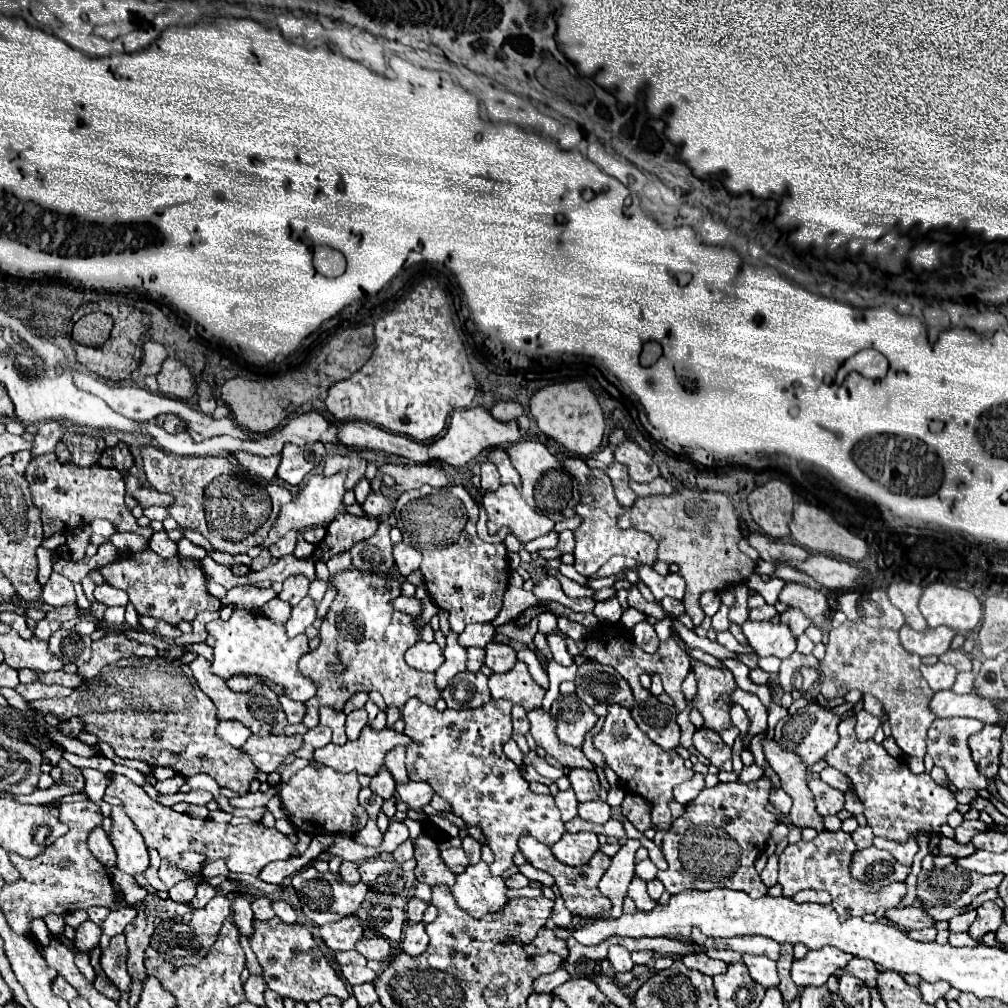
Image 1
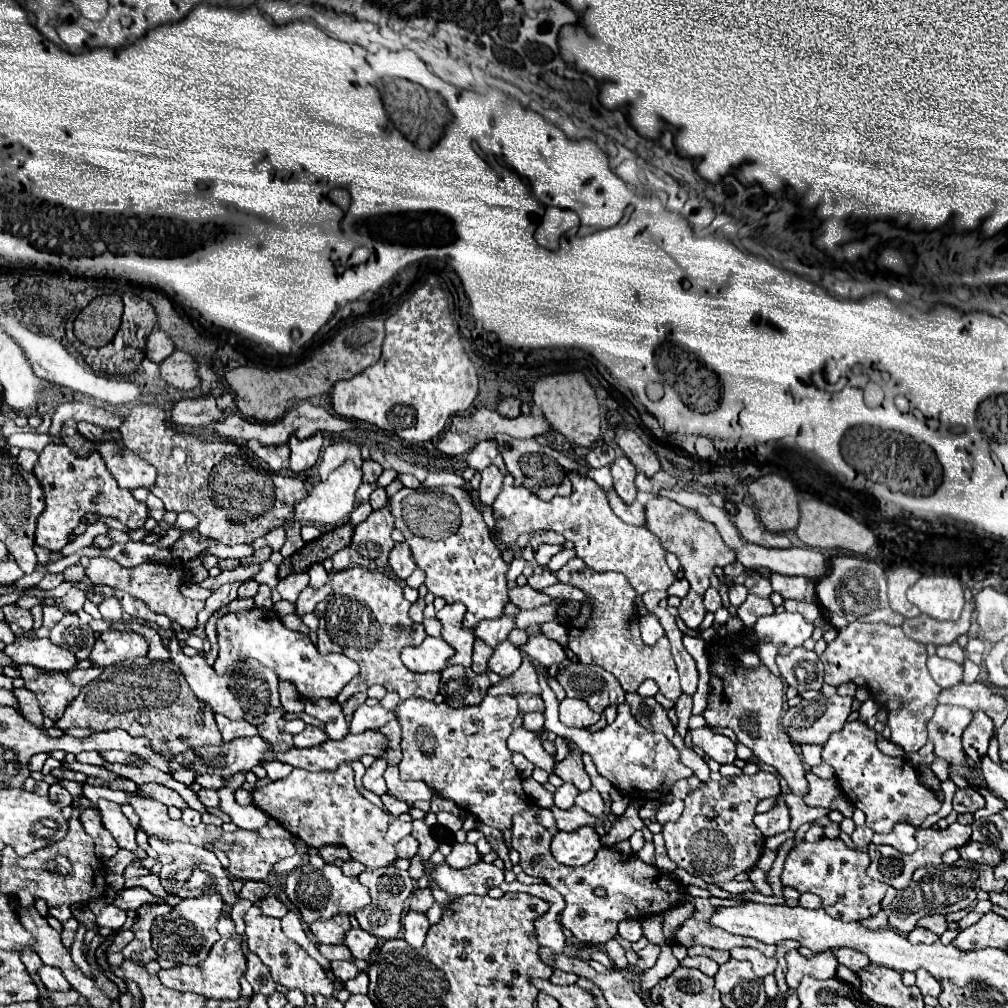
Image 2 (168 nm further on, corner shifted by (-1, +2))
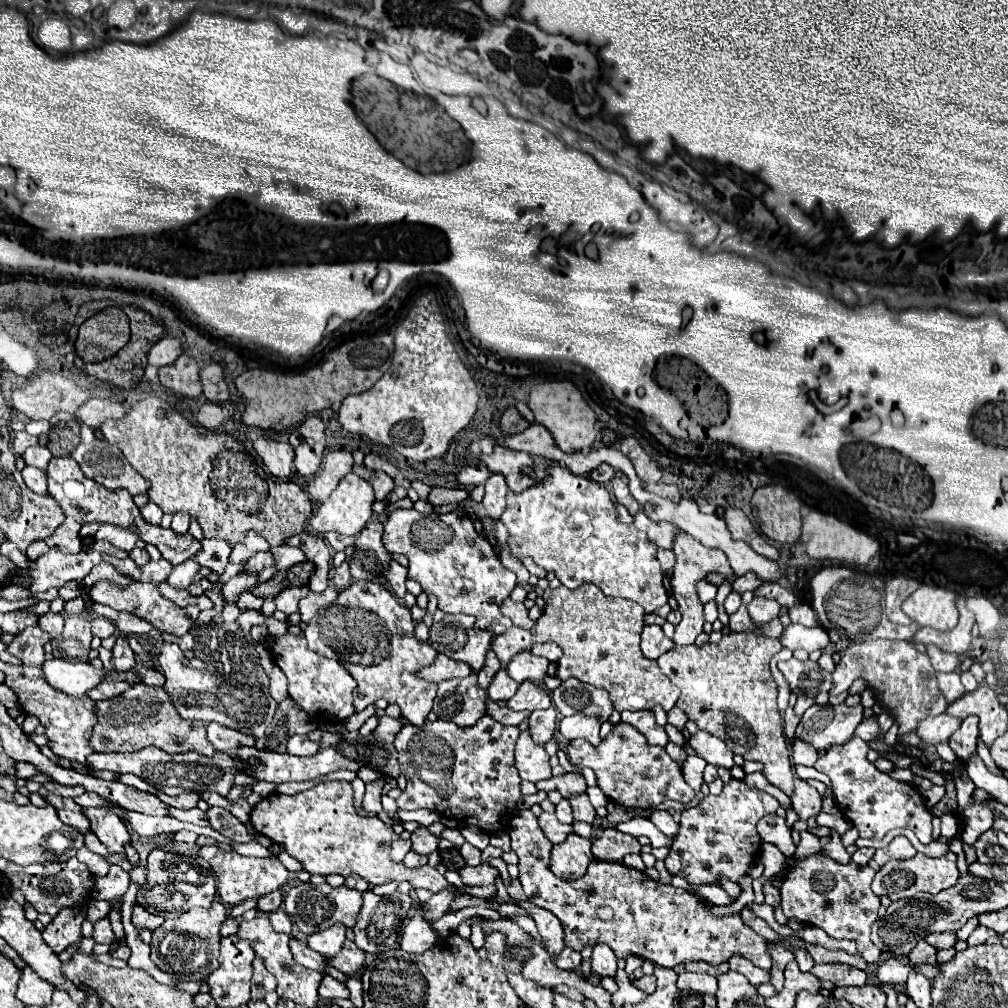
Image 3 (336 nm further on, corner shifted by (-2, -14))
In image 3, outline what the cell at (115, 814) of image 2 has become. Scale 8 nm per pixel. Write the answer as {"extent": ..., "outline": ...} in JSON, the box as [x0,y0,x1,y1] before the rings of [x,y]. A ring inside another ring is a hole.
{"extent":[82,808,130,852],"outline":[[[84,808],[82,814],[90,820],[92,832],[110,852],[124,852],[124,844],[130,842],[126,822],[110,808]]]}

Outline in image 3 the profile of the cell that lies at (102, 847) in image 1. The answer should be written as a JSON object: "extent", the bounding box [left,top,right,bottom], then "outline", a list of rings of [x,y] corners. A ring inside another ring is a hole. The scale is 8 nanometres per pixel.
{"extent":[46,792,90,834],"outline":[[[48,792],[46,802],[56,808],[58,816],[60,816],[60,820],[62,820],[64,824],[78,828],[82,834],[86,834],[86,832],[90,830],[90,826],[88,826],[90,822],[86,820],[86,816],[82,816],[82,808],[80,808],[72,798],[62,798],[62,796],[58,796],[58,794]]]}

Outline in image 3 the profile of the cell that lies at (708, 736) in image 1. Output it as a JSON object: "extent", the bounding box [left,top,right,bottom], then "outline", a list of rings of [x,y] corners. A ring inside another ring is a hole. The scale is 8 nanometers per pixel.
{"extent":[688,730,734,770],"outline":[[[698,730],[696,734],[690,736],[688,744],[698,752],[700,758],[704,758],[710,764],[722,766],[726,770],[730,770],[734,766],[732,750],[718,736],[712,736],[712,734],[704,732],[704,730]]]}

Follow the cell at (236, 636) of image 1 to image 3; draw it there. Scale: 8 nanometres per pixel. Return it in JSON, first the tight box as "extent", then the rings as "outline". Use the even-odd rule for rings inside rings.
{"extent":[272,634,356,722],"outline":[[[284,634],[274,640],[272,644],[272,656],[274,662],[280,666],[280,670],[288,678],[288,692],[290,696],[306,710],[312,718],[318,718],[322,722],[342,722],[350,718],[356,710],[352,706],[352,692],[356,688],[356,680],[350,676],[350,672],[332,658],[324,658],[316,652],[312,652],[306,646],[306,638]]]}

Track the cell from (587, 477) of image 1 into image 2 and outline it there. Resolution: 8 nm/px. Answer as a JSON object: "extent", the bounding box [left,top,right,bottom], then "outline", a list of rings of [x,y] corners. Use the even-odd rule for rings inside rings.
{"extent":[605,488,645,526],"outline":[[[611,488],[611,490],[605,490],[607,494],[607,500],[609,500],[609,506],[613,512],[617,512],[617,516],[627,522],[627,524],[637,524],[637,526],[643,526],[645,522],[645,514],[643,514],[643,506],[639,502],[633,502],[633,504],[625,504],[617,492]]]}

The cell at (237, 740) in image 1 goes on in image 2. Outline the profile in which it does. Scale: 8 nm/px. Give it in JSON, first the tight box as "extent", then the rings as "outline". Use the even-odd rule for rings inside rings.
{"extent":[215,714,257,742],"outline":[[[215,714],[215,720],[217,720],[219,732],[221,732],[225,742],[257,734],[257,728],[253,724],[249,724],[249,722],[245,722],[245,720],[229,720],[229,718],[221,716],[221,714]]]}

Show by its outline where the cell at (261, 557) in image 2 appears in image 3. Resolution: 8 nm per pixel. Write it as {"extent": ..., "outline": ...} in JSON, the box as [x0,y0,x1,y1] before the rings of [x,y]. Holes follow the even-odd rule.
{"extent":[244,550,274,572],"outline":[[[268,550],[268,552],[256,552],[252,558],[248,558],[248,562],[246,562],[246,568],[244,568],[244,570],[260,572],[260,570],[264,570],[264,568],[272,566],[272,564],[274,564],[274,556],[272,556],[272,552],[270,552],[270,550]]]}

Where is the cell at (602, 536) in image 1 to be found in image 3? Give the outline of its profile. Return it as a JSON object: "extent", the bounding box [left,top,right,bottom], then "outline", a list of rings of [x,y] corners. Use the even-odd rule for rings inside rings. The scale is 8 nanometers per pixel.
{"extent":[500,466,668,614],"outline":[[[550,466],[548,474],[534,486],[520,494],[508,492],[508,506],[500,518],[508,530],[508,546],[516,558],[530,556],[538,566],[554,572],[556,578],[570,590],[582,584],[596,584],[606,596],[618,596],[638,602],[648,614],[668,602],[668,592],[662,584],[664,574],[660,562],[656,560],[656,544],[648,540],[644,532],[636,526],[626,526],[618,522],[618,512],[614,500],[606,486],[596,484],[586,476],[574,476],[566,468]]]}

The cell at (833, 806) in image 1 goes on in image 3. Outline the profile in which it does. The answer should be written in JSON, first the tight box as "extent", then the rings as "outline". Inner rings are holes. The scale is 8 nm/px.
{"extent":[790,778,822,820],"outline":[[[800,778],[794,780],[794,794],[790,796],[790,800],[792,800],[792,808],[796,810],[800,820],[808,820],[808,818],[820,814],[822,796],[806,780],[800,780]]]}

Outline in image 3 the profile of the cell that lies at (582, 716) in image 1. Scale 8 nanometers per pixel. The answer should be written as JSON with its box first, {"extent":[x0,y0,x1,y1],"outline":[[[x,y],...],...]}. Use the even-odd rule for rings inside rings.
{"extent":[558,714,600,744],"outline":[[[576,714],[576,716],[570,716],[570,718],[562,718],[558,730],[566,740],[584,738],[590,744],[600,742],[600,720],[594,718],[594,716]]]}

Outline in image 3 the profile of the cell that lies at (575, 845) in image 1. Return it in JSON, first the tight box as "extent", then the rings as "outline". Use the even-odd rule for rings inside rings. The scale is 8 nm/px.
{"extent":[552,832,594,880],"outline":[[[572,832],[562,844],[552,846],[552,872],[562,880],[578,880],[582,874],[586,874],[586,868],[594,858],[590,846],[592,842],[588,838]]]}

